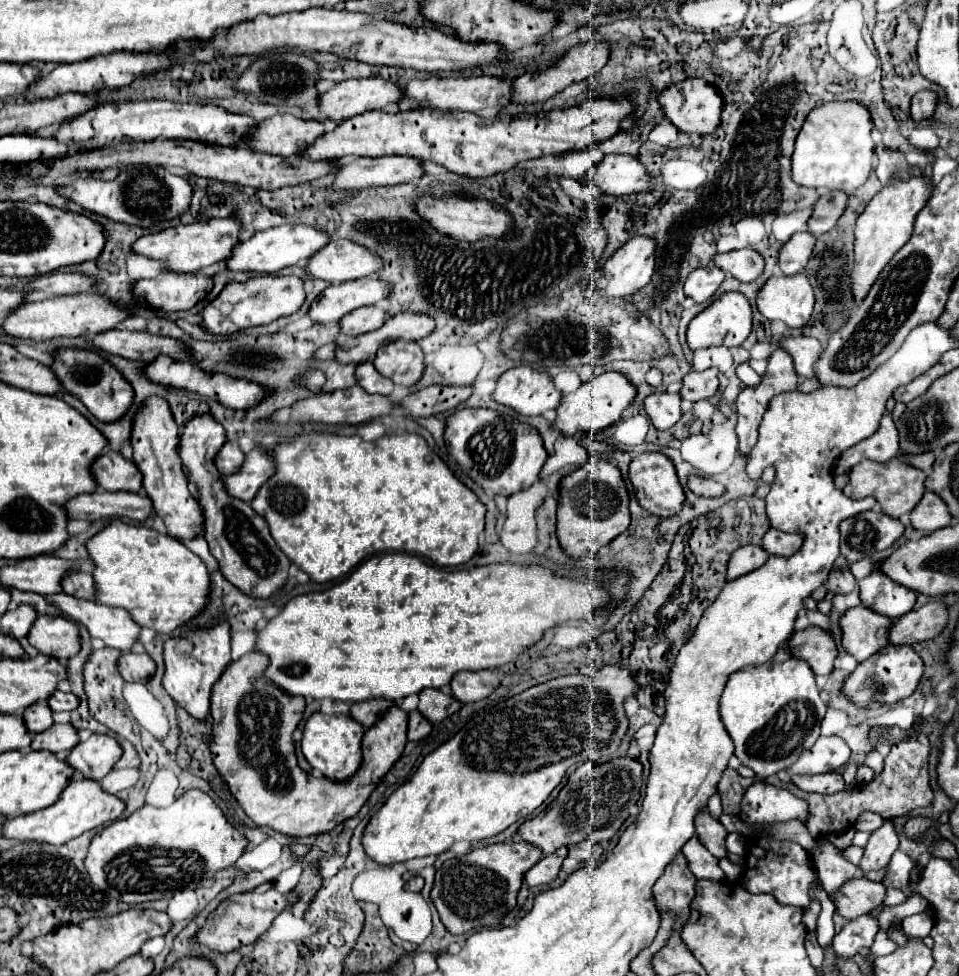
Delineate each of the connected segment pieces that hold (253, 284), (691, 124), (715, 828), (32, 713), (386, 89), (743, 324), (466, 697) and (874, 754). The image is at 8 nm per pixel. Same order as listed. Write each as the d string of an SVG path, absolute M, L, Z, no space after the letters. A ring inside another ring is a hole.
M254 276L242 284L230 282L222 294L202 312L202 326L214 334L232 334L250 326L268 324L280 316L290 316L304 304L304 282L298 276Z
M686 78L678 84L672 84L668 90L664 90L658 96L668 120L686 134L712 134L718 130L720 122L722 122L722 110L724 110L724 100L722 96L716 92L716 88L712 88L706 80L702 78Z
M708 810L700 812L700 816L696 818L696 836L698 840L716 856L716 858L726 858L728 852L726 852L726 828L710 818Z
M36 702L32 704L30 708L24 710L24 722L28 726L28 730L32 734L38 734L38 732L44 732L46 728L50 728L54 724L54 718L52 718L52 710L46 702Z
M360 78L338 82L330 92L320 94L320 112L330 120L348 120L368 110L398 104L402 88L384 78Z
M726 292L718 300L714 300L708 308L704 308L690 324L688 324L688 346L692 350L708 348L708 346L740 346L748 334L752 332L752 308L744 294L740 292Z
M480 670L480 672L458 672L452 682L452 694L462 702L478 702L490 696L496 688L500 686L500 678L490 672L490 670Z
M874 748L870 750L865 759L865 765L873 769L873 771L875 772L875 776L878 776L882 772L883 762L884 758Z

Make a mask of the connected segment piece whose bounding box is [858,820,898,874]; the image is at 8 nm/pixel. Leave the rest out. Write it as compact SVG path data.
M886 820L882 828L872 832L868 844L864 846L864 856L858 864L858 870L862 874L866 874L870 870L884 868L890 862L896 848L898 848L898 834L896 834L892 822Z

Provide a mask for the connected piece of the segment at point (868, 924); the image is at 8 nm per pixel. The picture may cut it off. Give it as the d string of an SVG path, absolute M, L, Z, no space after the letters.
M870 914L850 920L832 940L834 954L844 960L854 958L862 948L872 946L876 932L878 932L878 922L870 918Z

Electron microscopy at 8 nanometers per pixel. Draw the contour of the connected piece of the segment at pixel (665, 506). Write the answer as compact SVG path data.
M644 452L644 454L636 456L630 462L628 478L630 478L632 486L634 486L634 492L636 492L636 498L638 498L640 506L646 508L646 510L650 510L652 514L656 514L660 518L668 518L668 516L674 516L682 508L684 492L682 492L682 486L678 482L676 468L674 468L672 460L666 454Z

